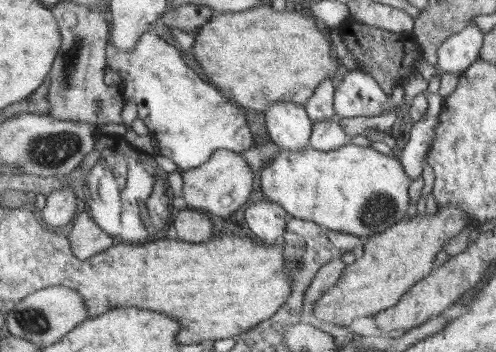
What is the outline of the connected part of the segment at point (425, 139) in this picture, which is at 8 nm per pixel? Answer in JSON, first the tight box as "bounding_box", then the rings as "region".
{"bounding_box":[400,91,445,181],"region":[[[426,91],[425,94],[429,101],[429,108],[419,120],[413,123],[410,141],[405,144],[402,155],[400,155],[400,163],[413,181],[422,175],[424,158],[434,142],[433,131],[438,125],[439,115],[445,100],[437,91],[435,93]]]}

